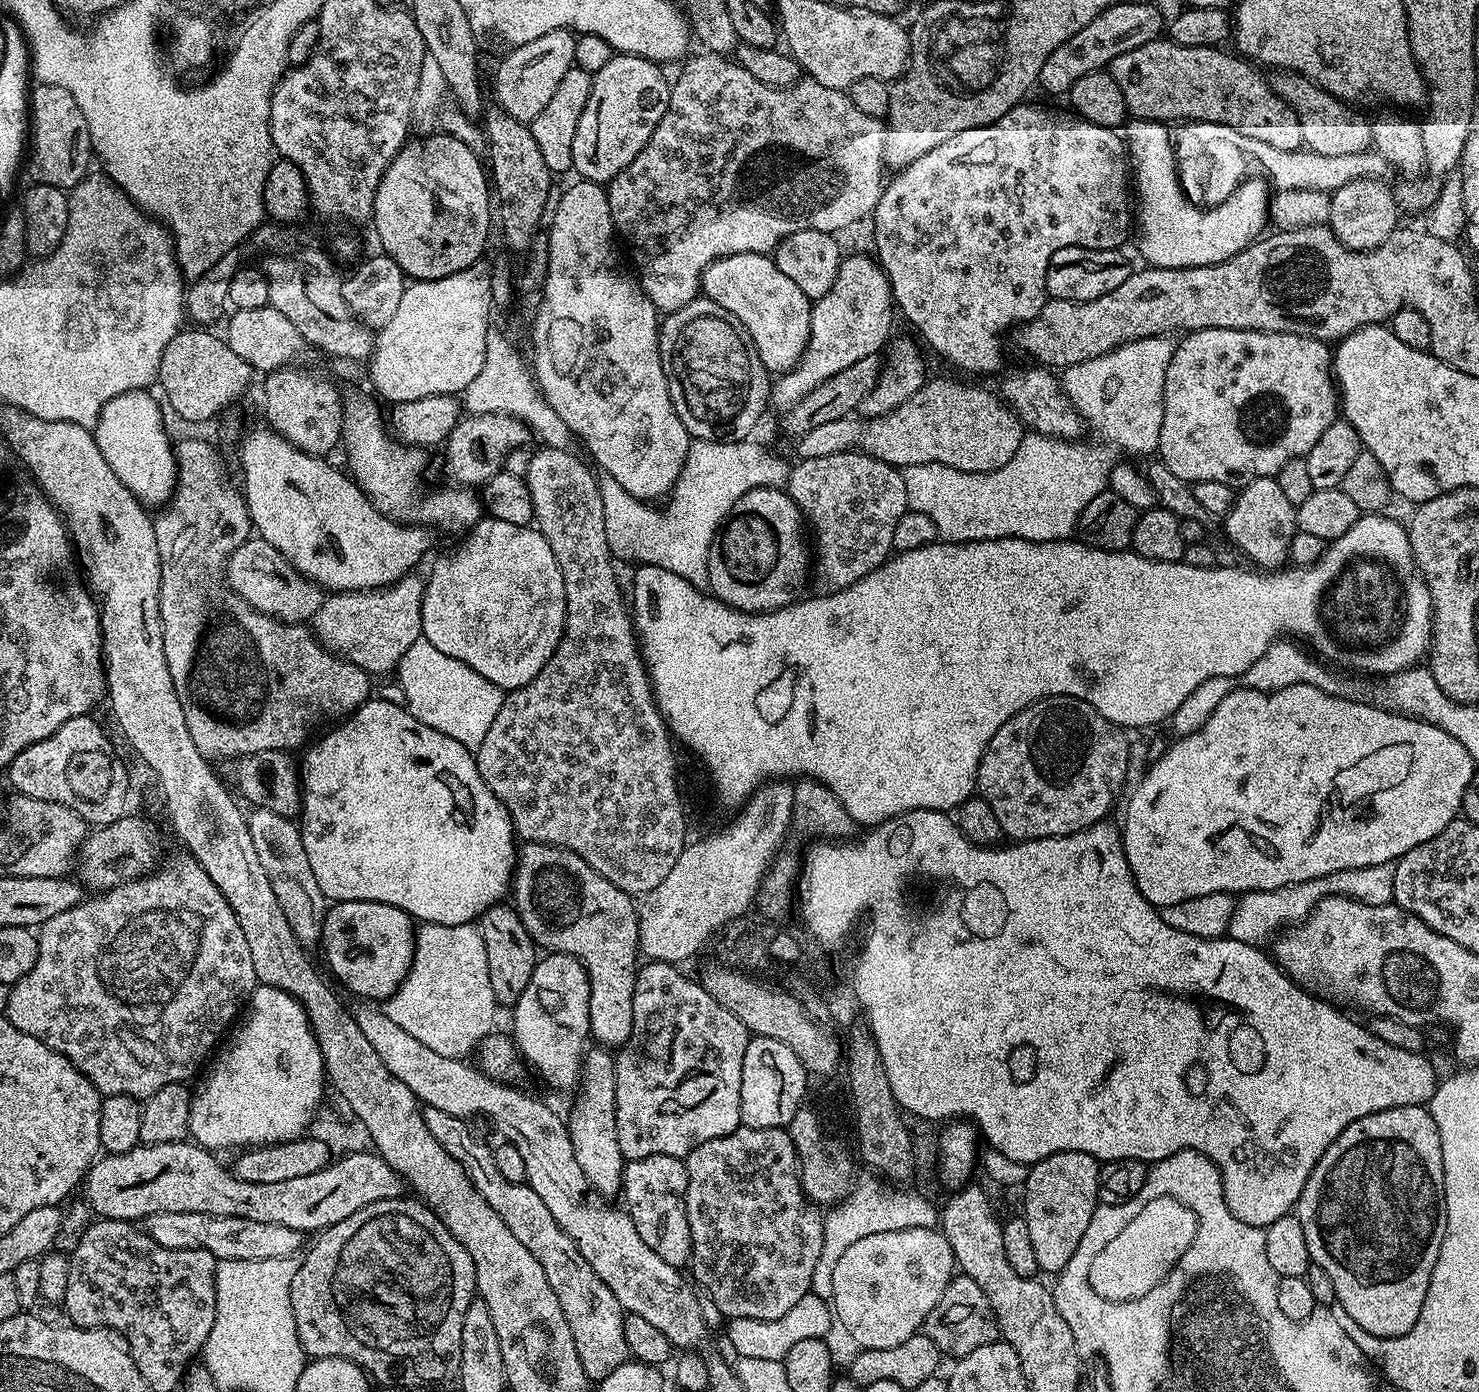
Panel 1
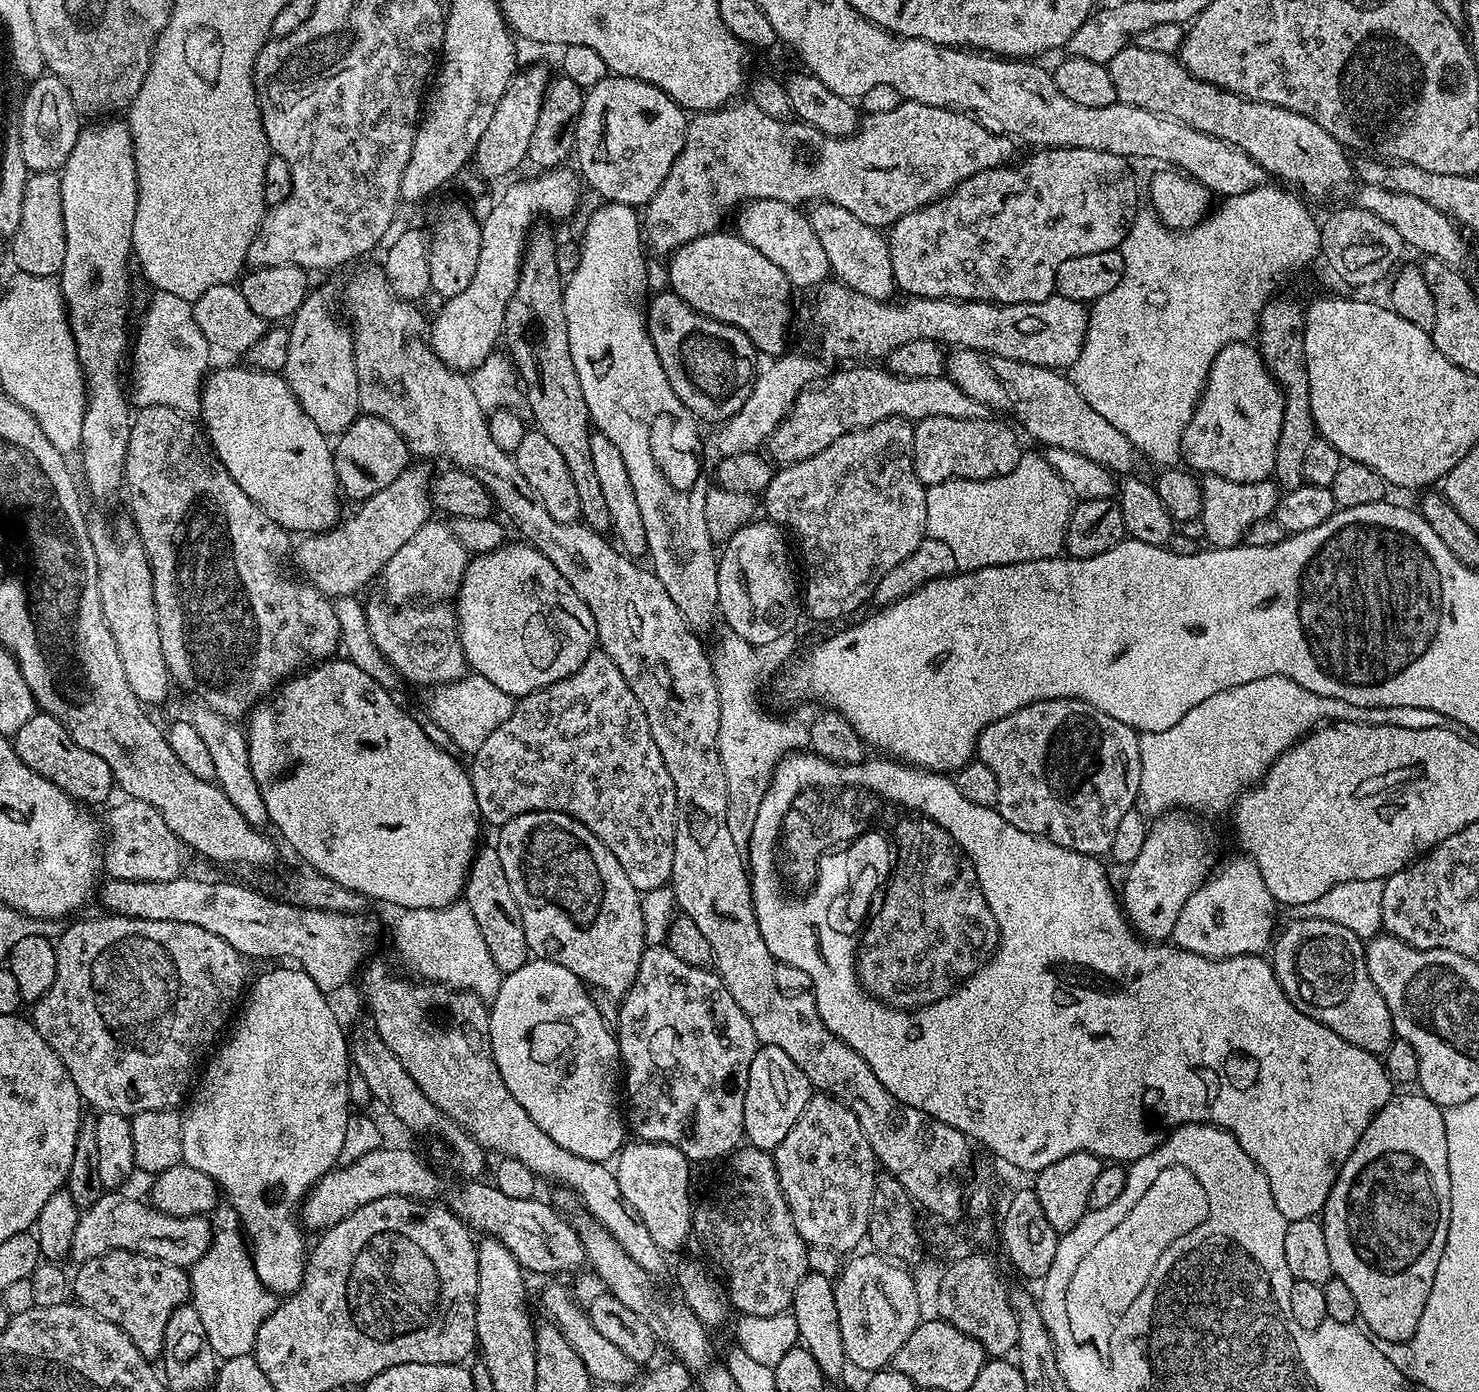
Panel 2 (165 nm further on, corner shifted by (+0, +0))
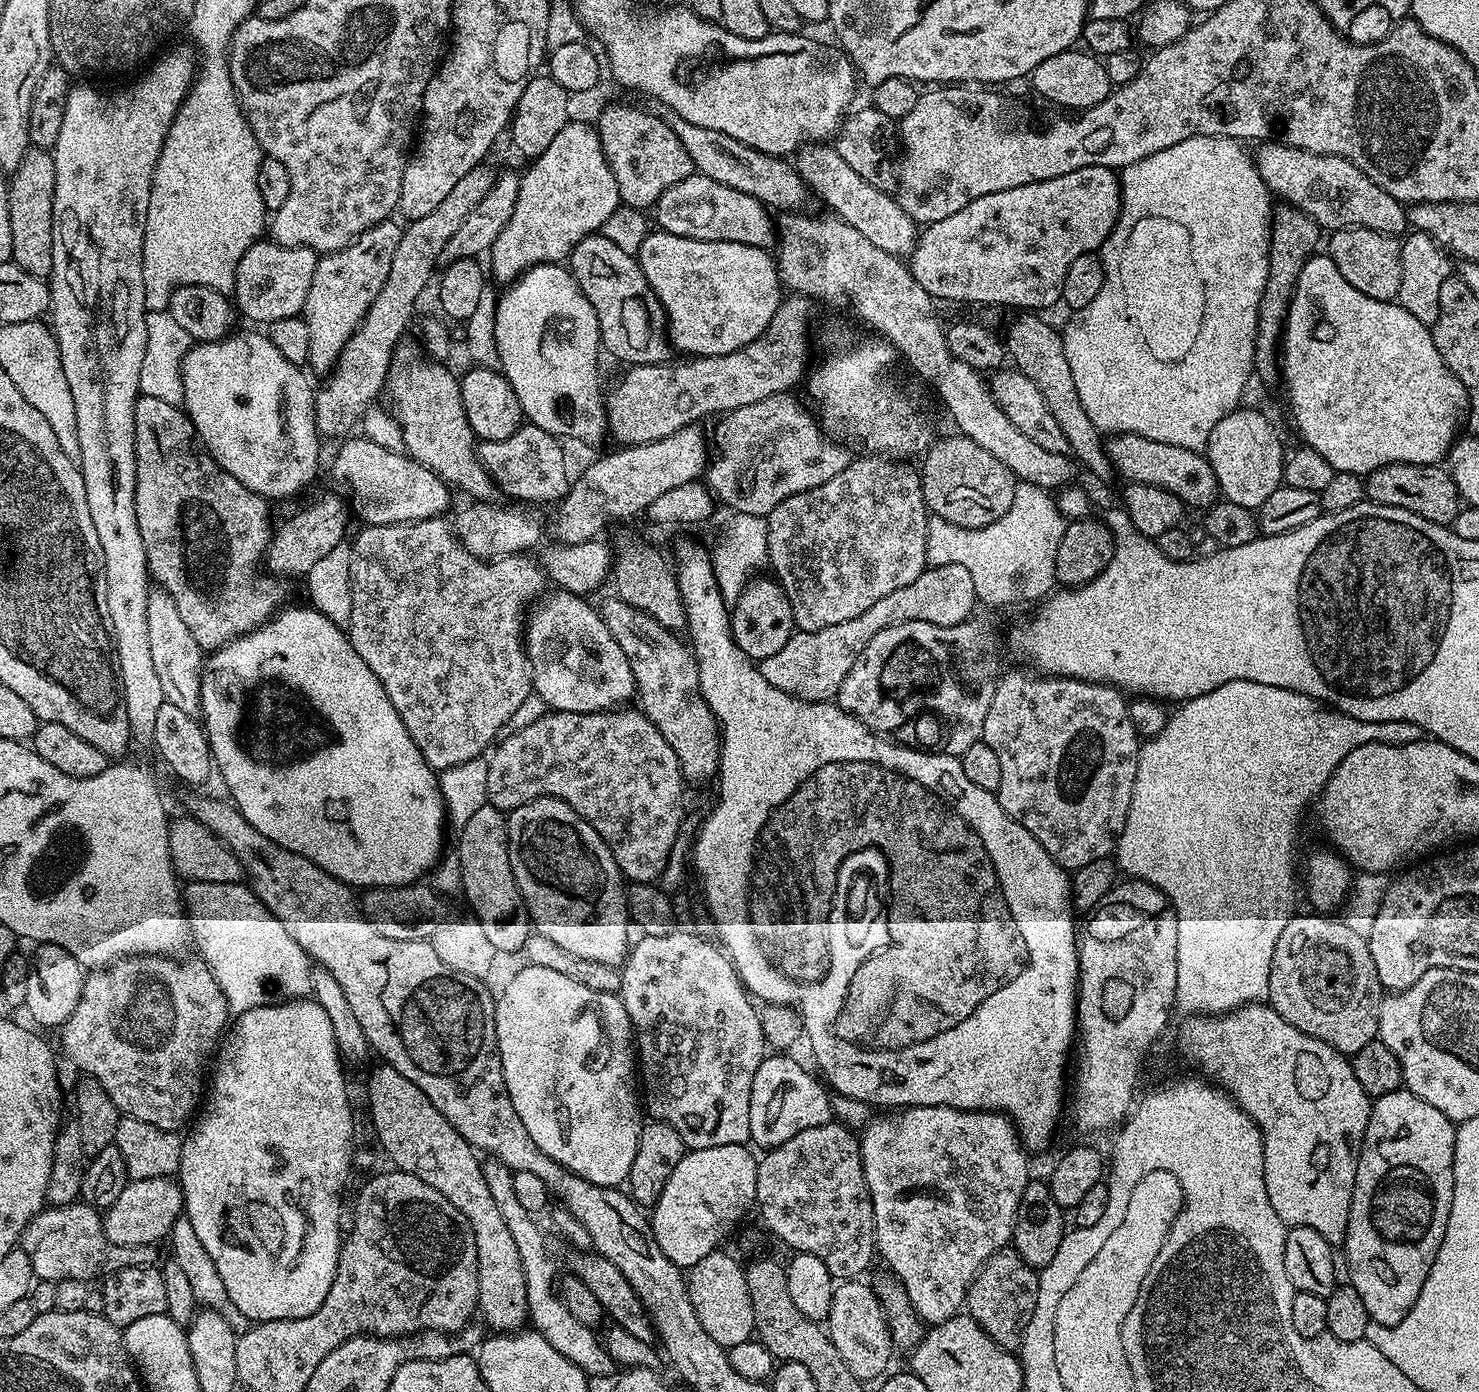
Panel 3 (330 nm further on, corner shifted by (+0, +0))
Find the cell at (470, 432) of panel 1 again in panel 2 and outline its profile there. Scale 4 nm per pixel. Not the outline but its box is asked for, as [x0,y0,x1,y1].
[294,462,434,598]

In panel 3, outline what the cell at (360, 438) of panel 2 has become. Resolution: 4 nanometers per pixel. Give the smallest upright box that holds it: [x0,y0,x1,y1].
[266,496,350,577]

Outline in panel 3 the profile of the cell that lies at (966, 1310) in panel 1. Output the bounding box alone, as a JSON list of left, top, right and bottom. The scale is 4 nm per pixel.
[967,1246,1039,1350]

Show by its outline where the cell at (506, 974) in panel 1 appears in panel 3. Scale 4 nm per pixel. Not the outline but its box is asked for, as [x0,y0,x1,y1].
[454,803,530,953]

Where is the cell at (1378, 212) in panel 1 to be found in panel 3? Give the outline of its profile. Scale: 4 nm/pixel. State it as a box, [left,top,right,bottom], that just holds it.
[1326,228,1402,301]

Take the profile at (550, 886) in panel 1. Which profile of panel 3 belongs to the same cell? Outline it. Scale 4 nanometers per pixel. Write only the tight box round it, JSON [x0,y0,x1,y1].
[506,796,630,965]

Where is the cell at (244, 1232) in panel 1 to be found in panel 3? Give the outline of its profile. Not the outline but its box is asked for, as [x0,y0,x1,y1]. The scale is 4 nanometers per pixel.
[22,1202,157,1281]

